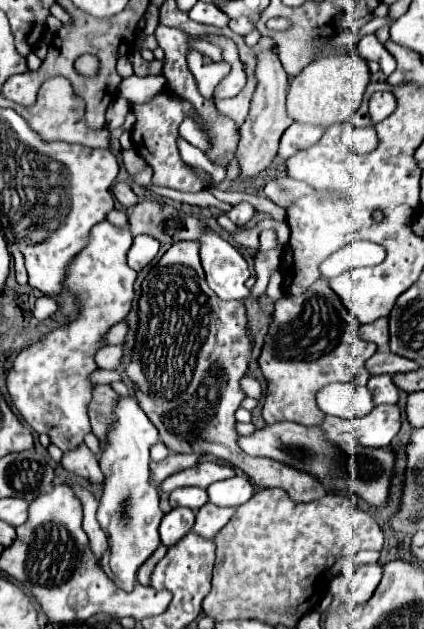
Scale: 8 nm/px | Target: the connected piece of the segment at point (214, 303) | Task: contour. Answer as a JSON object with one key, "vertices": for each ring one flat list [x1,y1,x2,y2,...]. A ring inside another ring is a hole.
{"vertices":[[178,242,178,244,172,244,172,248,160,258,160,262,156,266,152,266,152,270,148,272,148,276,144,278,142,282,142,294,140,294,140,300,138,300,138,328,136,328,136,342,134,342,134,348,132,348,132,354,130,354,130,362,126,364,126,374,128,378,134,382,134,396,140,404,140,408,146,412,146,416,150,418,150,422,158,428,160,432,160,442,172,450,172,452,178,452,178,454,198,454,202,458,216,458,216,460,226,460,228,464,232,464,234,468,240,468,248,478,254,480,256,486,260,488,282,488,288,492,288,496,296,502,312,502,312,500,318,500,322,498,328,490,324,490,322,482,306,472,300,472,300,470,294,470,290,466,284,466,282,462,276,462,276,460,270,460,270,458,254,458,254,456,246,456,240,446,238,446,238,432,236,432,236,418,234,418,234,412,240,408,242,400,246,398,242,386,240,386,240,380,246,376,248,372,248,358,250,358,250,352,252,352,252,346,250,346,250,340,246,336,246,306,242,300,220,300,212,290,210,286,206,284,204,280,204,270,202,270,202,264,200,264,200,258,198,258,198,242]]}

